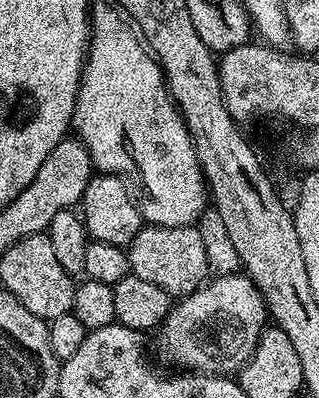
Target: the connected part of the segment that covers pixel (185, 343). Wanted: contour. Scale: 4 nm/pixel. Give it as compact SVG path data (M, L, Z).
M249 276L214 278L207 279L192 295L181 297L162 321L157 335L167 358L175 360L179 369L233 377L252 358L268 327L268 313L262 295Z

